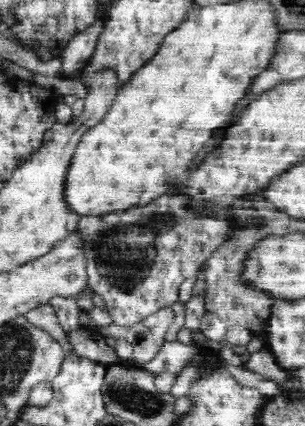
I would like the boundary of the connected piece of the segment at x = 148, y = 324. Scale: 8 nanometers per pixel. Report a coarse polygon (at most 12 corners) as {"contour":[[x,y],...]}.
{"contour":[[174,305],[131,328],[96,327],[87,312],[79,324],[105,337],[126,339],[133,360],[150,361],[175,317]]}

